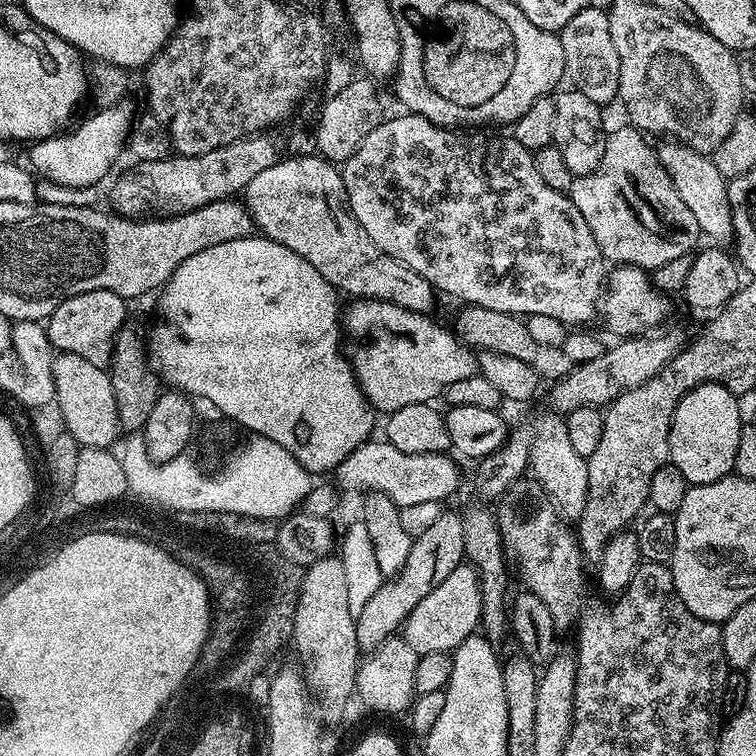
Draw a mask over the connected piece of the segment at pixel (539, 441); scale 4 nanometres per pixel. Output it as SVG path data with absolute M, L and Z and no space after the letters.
M560 414L544 416L534 427L532 450L528 459L531 475L548 495L557 513L565 521L579 520L586 506L588 493L588 462L585 456L574 450L570 443L570 434L566 430L566 419Z

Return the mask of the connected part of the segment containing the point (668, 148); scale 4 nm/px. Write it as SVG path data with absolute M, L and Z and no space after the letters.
M664 142L656 148L656 156L662 162L668 177L674 182L674 190L678 190L678 198L686 202L690 214L698 221L701 237L709 236L711 243L716 246L728 246L733 243L732 215L728 201L728 180L718 170L711 155L698 152L675 142Z

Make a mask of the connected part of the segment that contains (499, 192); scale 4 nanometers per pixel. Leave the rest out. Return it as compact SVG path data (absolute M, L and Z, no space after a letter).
M400 115L404 116L381 120L377 128L366 134L366 142L362 142L362 146L358 146L358 150L354 150L354 154L342 165L350 211L354 218L358 218L362 230L366 230L370 242L374 242L378 250L390 254L390 258L398 258L398 262L410 266L414 274L422 274L422 278L426 278L426 282L430 282L437 293L445 292L456 300L464 300L460 302L473 308L509 312L517 318L524 318L529 314L550 314L550 318L558 318L565 326L588 326L595 316L597 319L602 293L606 287L604 256L598 242L594 242L594 234L590 234L590 226L586 226L586 218L582 218L578 206L574 206L571 195L550 190L550 186L542 182L538 170L534 170L532 153L526 150L526 146L522 146L508 134L472 136L476 134L468 130L442 128L421 116Z

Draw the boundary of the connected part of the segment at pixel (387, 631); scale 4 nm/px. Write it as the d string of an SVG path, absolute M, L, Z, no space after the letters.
M441 511L440 517L429 526L421 536L415 537L410 550L410 558L406 558L406 566L391 578L385 579L380 589L366 602L362 614L356 616L356 633L361 649L371 650L383 640L395 637L401 631L408 615L465 559L464 531L462 530L463 515L459 511Z

